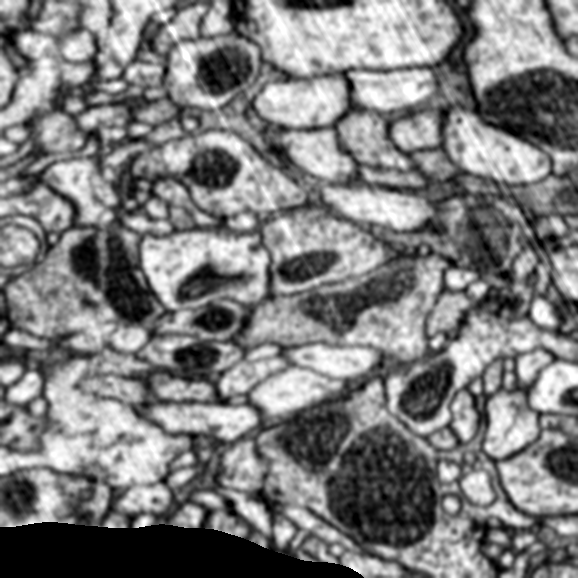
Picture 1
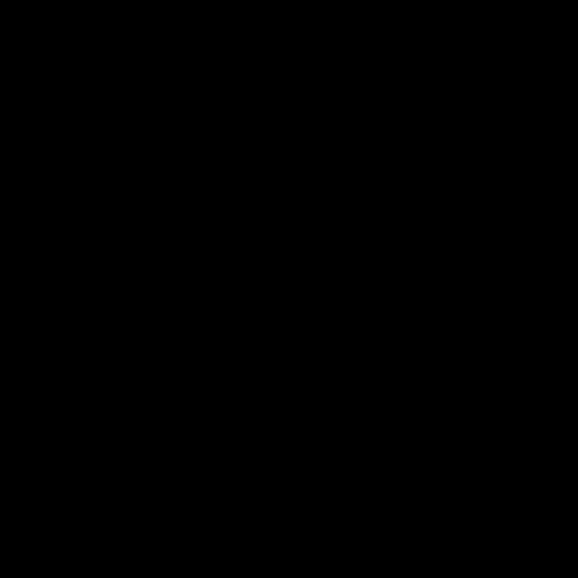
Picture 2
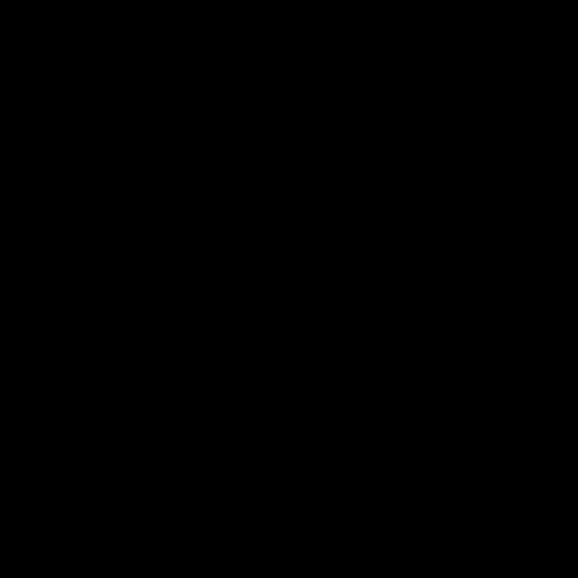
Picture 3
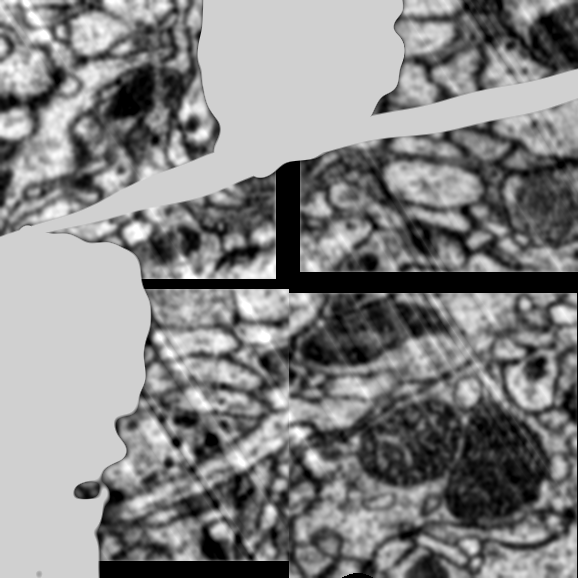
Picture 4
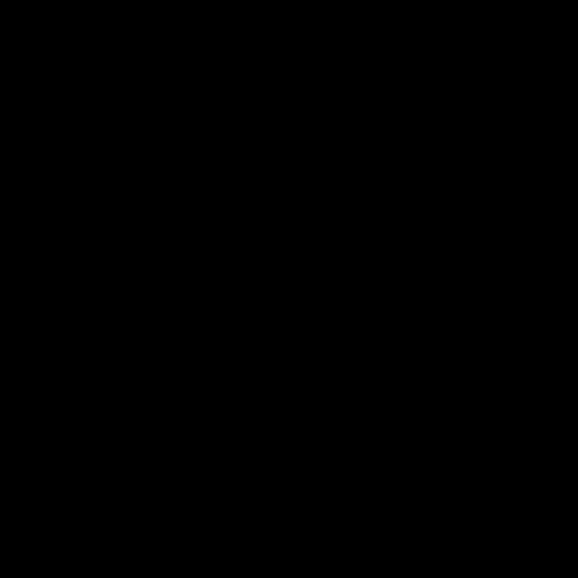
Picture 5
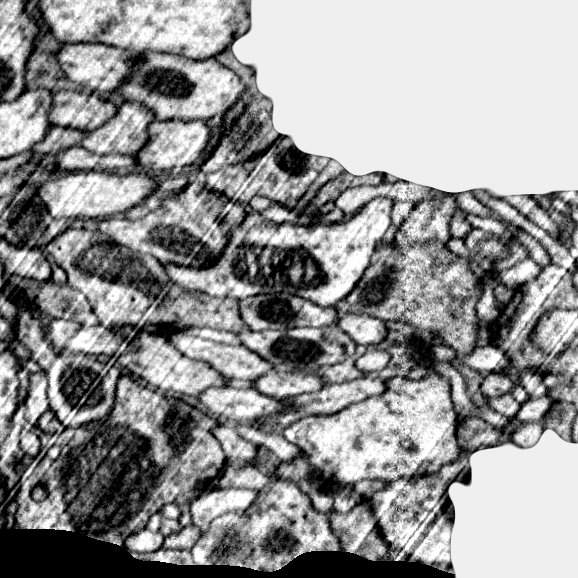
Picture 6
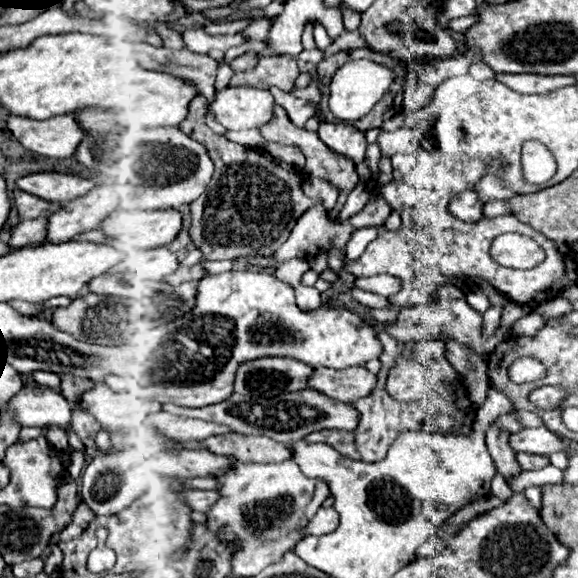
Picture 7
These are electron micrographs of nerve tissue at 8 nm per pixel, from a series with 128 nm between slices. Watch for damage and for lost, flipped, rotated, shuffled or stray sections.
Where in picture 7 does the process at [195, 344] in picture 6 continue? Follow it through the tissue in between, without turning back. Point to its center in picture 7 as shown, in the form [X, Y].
[186, 430]

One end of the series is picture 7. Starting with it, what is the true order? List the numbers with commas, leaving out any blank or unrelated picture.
7, 6, 1, 4

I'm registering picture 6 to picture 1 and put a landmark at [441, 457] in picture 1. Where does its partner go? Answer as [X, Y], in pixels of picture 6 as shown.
[56, 435]

